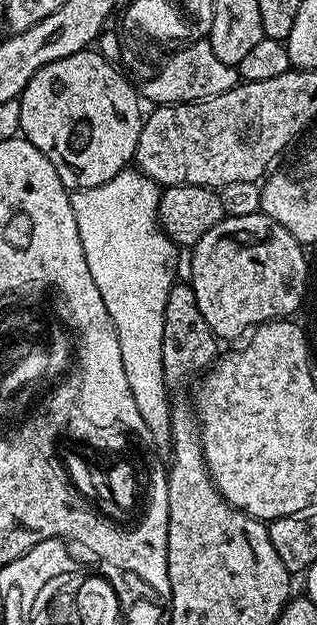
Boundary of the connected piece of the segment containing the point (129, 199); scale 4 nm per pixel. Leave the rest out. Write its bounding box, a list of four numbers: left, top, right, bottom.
[69,170,179,454]

